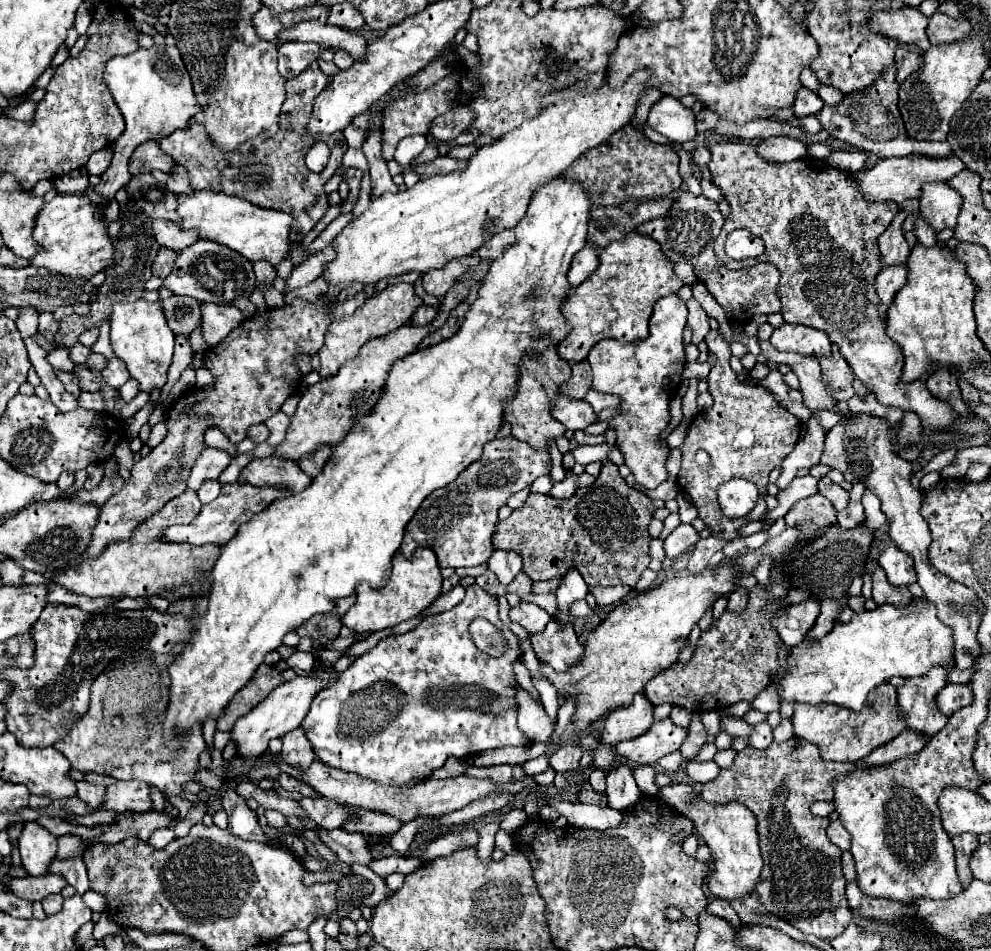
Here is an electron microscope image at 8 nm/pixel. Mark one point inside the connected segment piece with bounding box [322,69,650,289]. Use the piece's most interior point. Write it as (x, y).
(439, 219)

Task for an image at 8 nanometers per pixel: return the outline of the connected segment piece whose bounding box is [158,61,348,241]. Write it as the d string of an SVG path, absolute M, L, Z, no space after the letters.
M314 61L304 73L286 81L286 103L283 103L280 111L279 129L276 135L262 133L252 141L246 141L244 145L240 145L240 149L234 149L232 153L220 153L220 149L216 149L216 145L208 141L208 133L204 133L204 125L192 119L188 129L180 129L170 137L160 139L158 141L160 149L172 155L176 163L188 169L188 177L194 191L210 189L218 193L228 193L242 197L258 207L290 213L294 217L294 229L290 233L290 239L302 241L328 211L330 205L326 201L324 185L338 171L338 167L342 165L342 157L348 149L344 133L336 131L332 133L332 137L326 137L326 143L330 145L332 151L330 165L322 173L312 173L304 163L306 153L318 141L318 137L312 137L306 131L308 117L313 109L316 95L320 95L324 89L326 89L326 75L322 73L320 65Z

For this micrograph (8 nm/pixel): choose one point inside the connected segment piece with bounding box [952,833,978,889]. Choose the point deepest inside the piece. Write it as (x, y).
(965, 844)

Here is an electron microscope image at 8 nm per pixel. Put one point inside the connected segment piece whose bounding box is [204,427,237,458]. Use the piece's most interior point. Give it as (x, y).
(213, 437)

